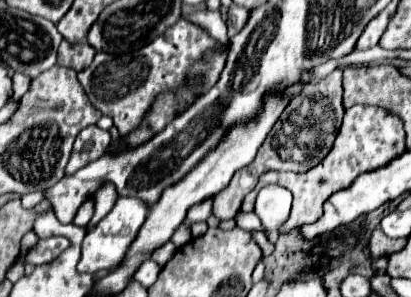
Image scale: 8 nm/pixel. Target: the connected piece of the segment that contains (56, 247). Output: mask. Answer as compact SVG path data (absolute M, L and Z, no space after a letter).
M48 237L48 239L38 239L38 243L24 255L24 263L28 265L44 265L50 263L54 257L58 257L64 249L68 247L66 237Z

